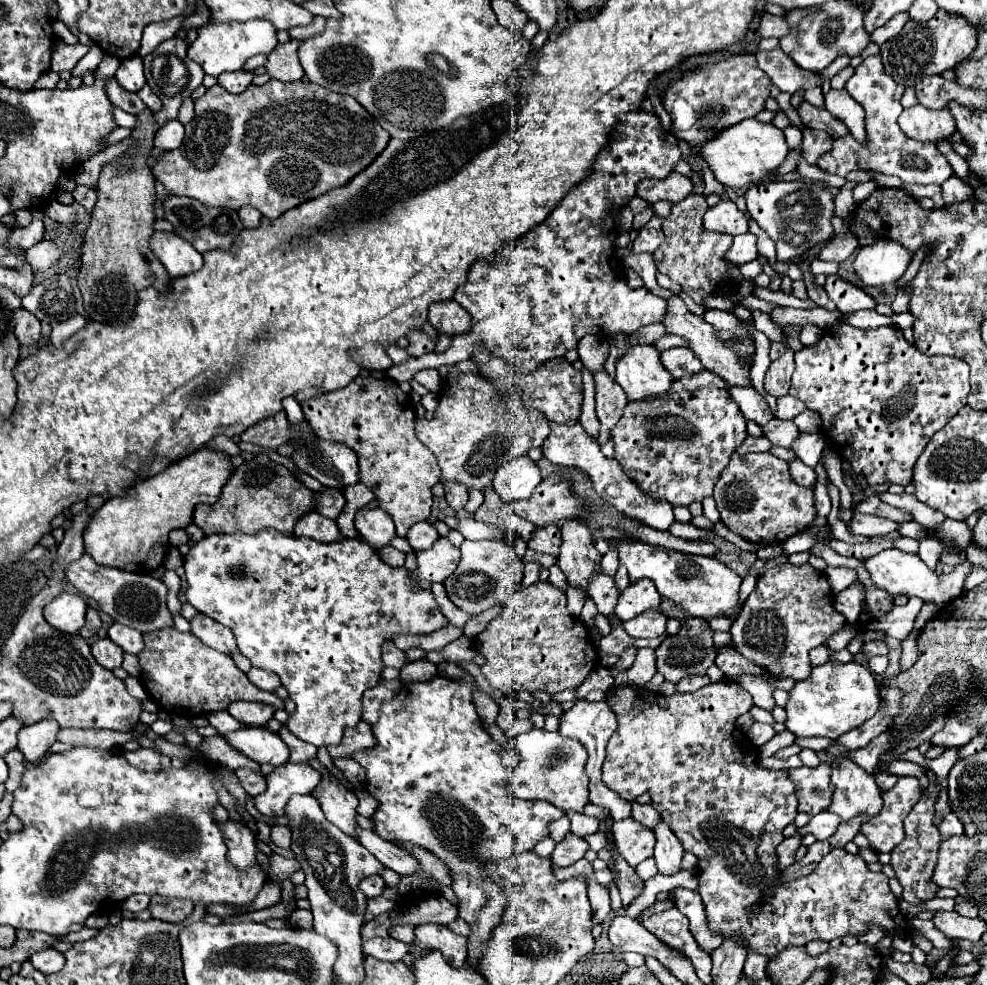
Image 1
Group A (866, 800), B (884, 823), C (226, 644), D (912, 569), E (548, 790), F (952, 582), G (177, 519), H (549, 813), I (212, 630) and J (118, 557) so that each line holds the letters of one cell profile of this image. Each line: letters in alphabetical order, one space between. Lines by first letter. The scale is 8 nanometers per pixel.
A
B
C I
D F
E
G J
H

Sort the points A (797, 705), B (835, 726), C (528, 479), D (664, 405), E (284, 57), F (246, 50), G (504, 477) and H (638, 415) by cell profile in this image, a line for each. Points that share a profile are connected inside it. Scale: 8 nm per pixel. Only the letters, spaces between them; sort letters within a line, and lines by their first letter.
A B
C G
D H
E
F

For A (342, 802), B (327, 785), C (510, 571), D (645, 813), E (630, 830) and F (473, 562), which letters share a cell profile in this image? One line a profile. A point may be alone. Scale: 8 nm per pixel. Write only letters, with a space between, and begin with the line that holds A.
A B
C F
D
E

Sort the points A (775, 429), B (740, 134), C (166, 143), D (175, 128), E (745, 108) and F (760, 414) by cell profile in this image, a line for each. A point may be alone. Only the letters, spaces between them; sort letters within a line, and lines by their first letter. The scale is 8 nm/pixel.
A
B
C D
E
F

